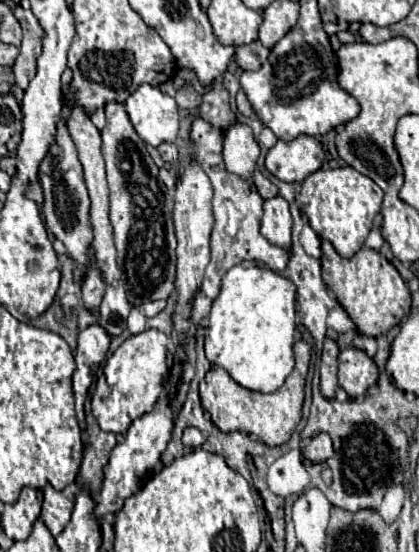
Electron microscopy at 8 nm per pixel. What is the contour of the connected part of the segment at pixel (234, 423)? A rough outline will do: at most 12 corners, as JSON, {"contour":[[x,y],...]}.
{"contour":[[310,347],[296,367],[274,393],[238,385],[212,367],[202,407],[220,431],[258,435],[270,447],[302,419]]}

